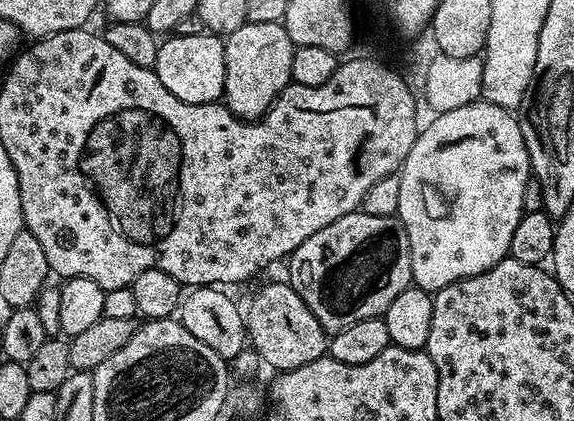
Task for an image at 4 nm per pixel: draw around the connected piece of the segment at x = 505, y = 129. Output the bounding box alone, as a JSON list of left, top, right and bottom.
[396,98,531,294]

